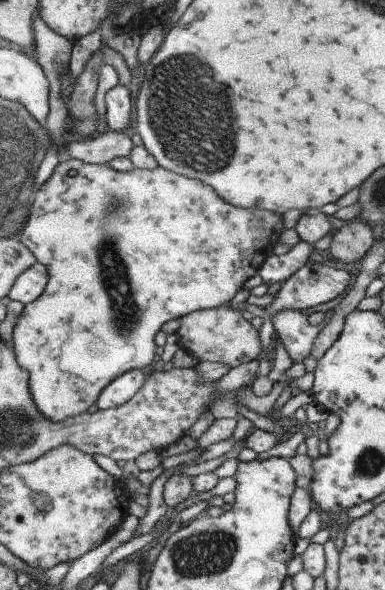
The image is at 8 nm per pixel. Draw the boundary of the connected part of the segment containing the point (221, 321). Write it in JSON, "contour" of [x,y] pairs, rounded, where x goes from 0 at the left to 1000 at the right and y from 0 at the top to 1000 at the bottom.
{"contour":[[[600,517],[514,525],[468,539],[468,556],[460,561],[465,586],[501,598],[519,614],[574,615],[610,624],[631,615],[668,607],[678,600],[678,569],[673,556],[657,549],[626,527]]]}

